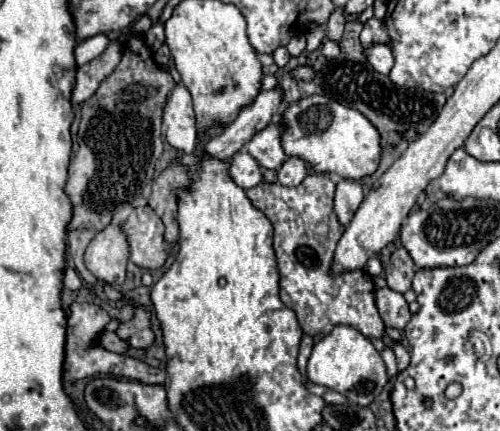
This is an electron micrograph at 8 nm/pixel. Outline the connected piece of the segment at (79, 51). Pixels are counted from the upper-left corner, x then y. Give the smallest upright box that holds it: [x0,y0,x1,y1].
[75,35,109,65]

